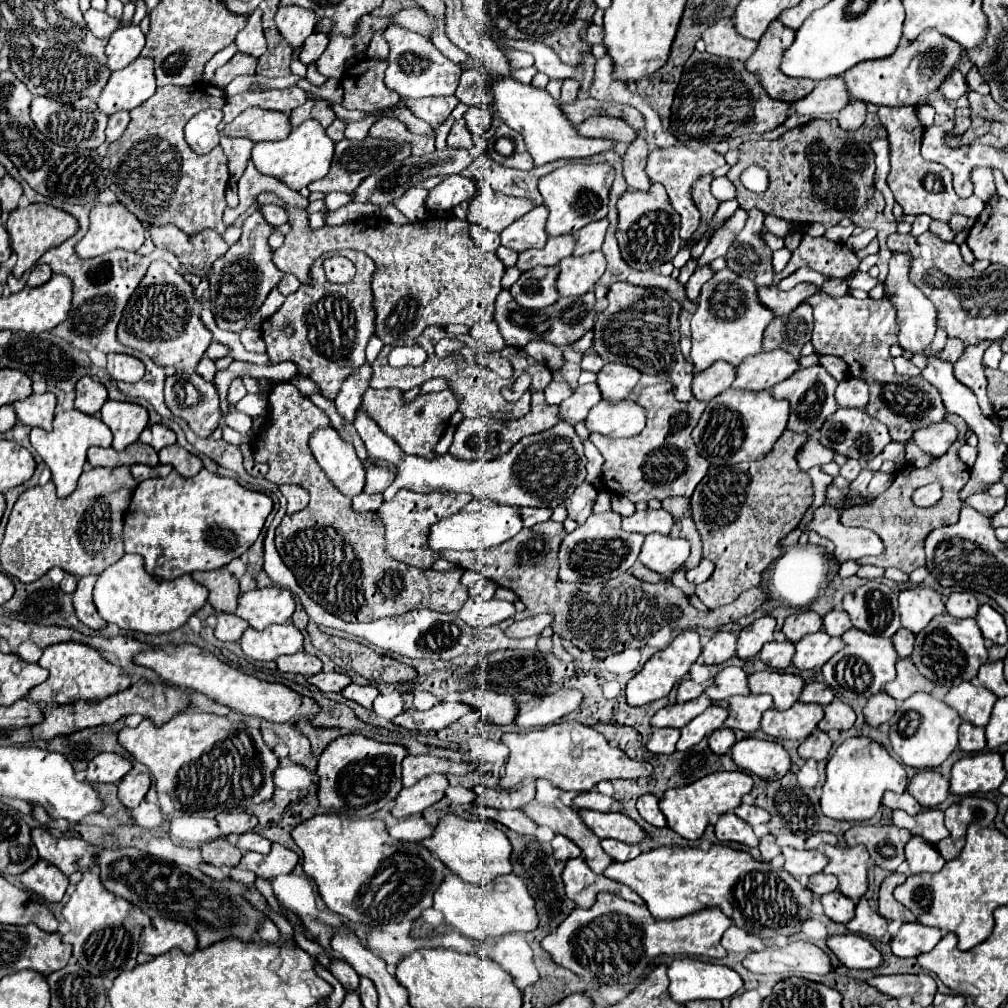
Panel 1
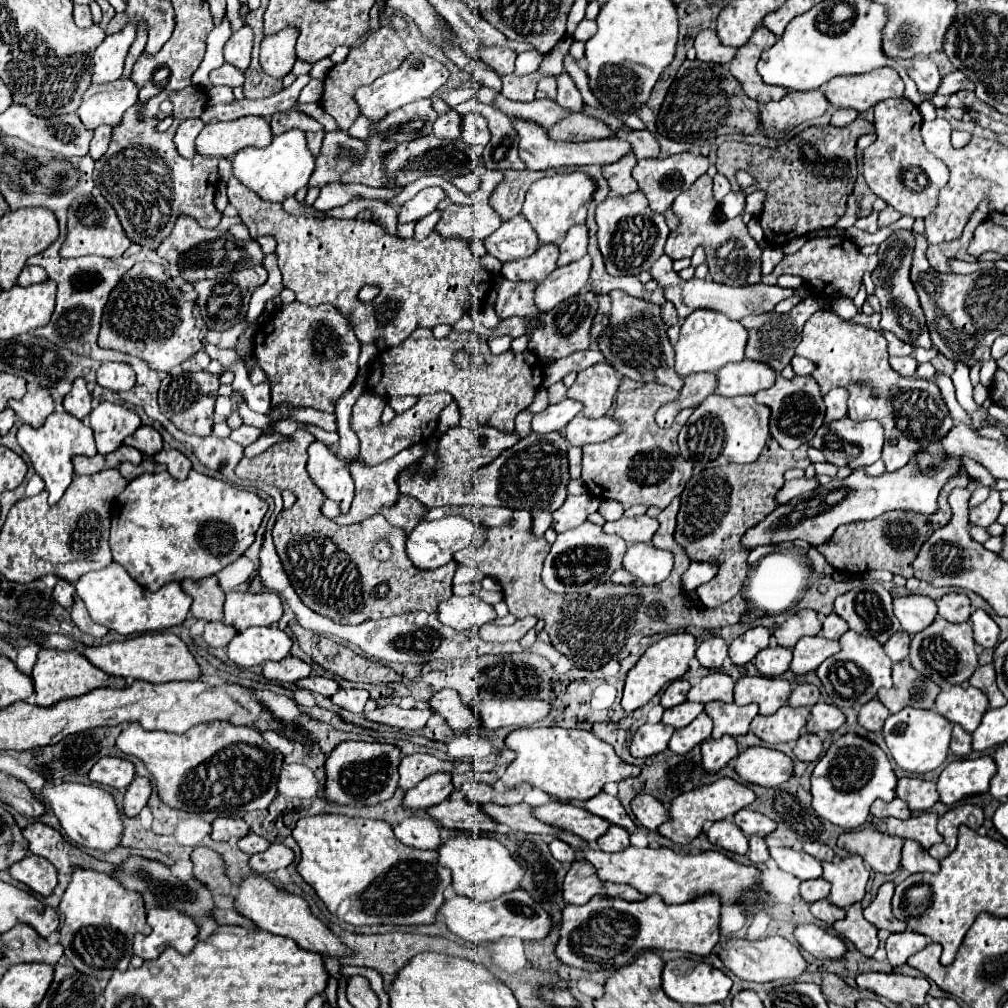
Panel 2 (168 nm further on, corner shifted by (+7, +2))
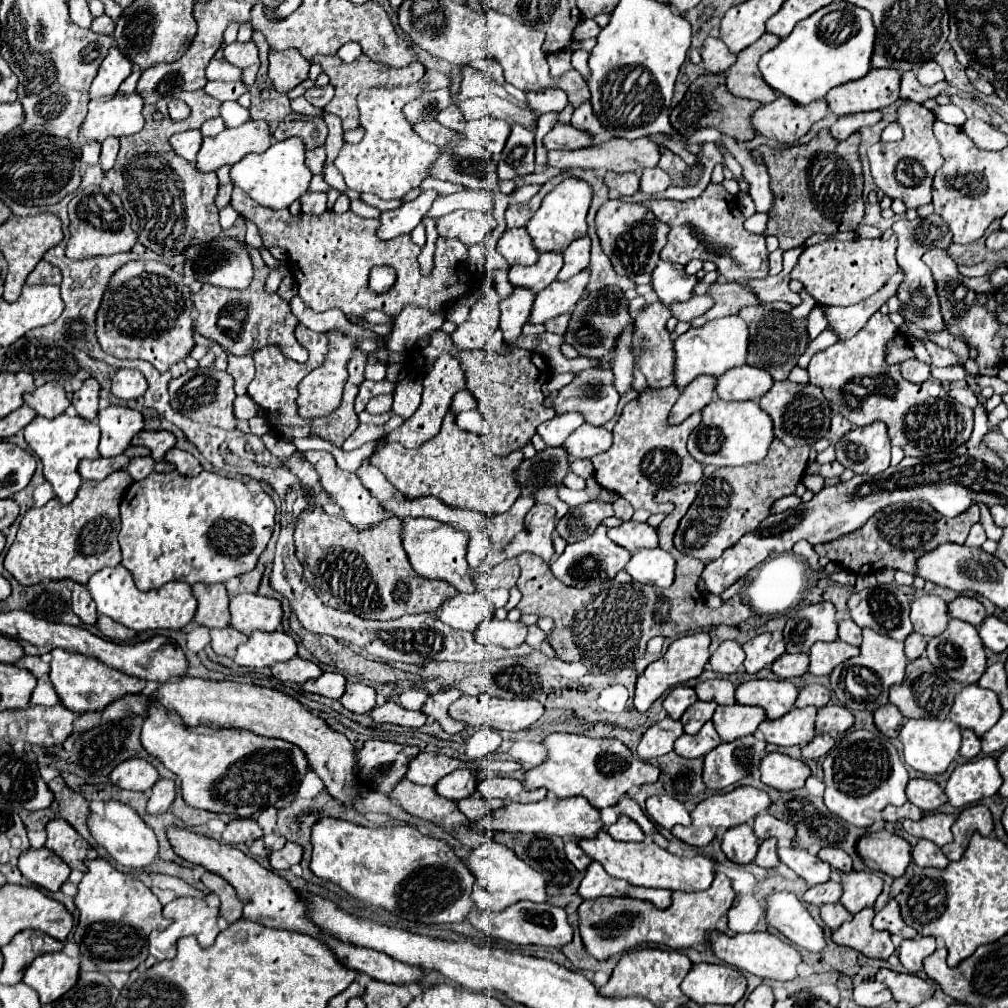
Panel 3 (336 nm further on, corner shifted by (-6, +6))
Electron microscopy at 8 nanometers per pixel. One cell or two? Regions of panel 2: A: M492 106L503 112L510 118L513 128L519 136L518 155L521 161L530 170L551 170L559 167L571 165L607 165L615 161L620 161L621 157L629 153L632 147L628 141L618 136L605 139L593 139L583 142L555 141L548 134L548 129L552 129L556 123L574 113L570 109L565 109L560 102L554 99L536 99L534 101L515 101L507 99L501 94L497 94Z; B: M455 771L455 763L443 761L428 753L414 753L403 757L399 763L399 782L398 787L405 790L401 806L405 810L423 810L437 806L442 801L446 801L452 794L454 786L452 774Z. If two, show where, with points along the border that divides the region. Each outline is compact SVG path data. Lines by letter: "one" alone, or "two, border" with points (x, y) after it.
A: two, border (510, 118), (527, 117), (530, 120), (537, 121), (547, 130)
B: two, border (451, 774), (446, 771), (430, 774), (405, 790)

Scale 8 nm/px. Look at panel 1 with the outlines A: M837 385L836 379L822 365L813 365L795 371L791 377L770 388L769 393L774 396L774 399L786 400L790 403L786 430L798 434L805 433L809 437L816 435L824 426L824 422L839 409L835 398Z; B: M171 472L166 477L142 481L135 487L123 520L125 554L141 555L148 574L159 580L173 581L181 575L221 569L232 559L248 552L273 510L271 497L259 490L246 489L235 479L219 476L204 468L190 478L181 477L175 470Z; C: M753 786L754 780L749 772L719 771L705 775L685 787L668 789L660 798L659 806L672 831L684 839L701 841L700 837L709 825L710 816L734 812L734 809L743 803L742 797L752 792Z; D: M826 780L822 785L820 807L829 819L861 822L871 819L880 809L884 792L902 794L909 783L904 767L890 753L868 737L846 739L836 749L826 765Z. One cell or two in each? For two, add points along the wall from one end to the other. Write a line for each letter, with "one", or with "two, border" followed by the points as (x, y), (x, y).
A: one
B: one
C: one
D: one

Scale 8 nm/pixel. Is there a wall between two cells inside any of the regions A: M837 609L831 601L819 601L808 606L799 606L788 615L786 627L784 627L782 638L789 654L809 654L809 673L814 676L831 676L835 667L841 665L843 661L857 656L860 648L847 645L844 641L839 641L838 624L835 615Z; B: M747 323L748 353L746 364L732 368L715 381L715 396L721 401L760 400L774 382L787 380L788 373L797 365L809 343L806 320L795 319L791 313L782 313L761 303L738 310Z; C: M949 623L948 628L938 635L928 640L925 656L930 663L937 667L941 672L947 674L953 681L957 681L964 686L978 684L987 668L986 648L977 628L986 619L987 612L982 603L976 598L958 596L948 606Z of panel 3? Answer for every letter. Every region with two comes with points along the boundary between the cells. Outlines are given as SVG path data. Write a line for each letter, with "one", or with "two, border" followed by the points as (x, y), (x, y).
A: two, border (838, 640), (817, 641), (809, 649), (809, 653)
B: two, border (746, 364), (762, 368), (775, 381)
C: two, border (949, 618), (966, 620), (976, 628)

